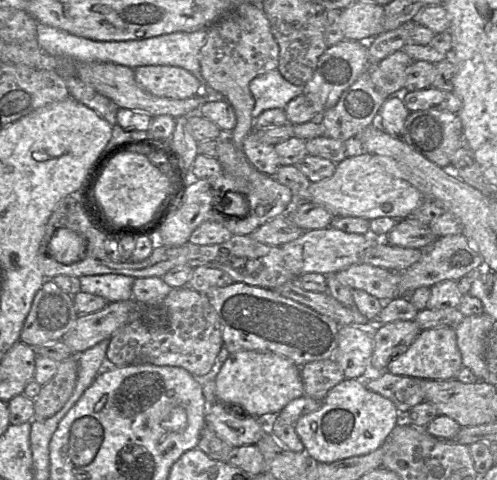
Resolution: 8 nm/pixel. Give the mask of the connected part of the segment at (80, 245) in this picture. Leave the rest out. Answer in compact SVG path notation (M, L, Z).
M66 227L57 229L48 243L48 255L65 265L83 260L86 249L86 238Z

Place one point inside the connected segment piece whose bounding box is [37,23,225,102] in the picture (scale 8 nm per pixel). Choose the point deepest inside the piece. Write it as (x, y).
(182, 49)

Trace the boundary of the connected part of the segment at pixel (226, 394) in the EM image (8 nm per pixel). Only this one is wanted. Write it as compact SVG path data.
M240 351L229 354L215 378L217 402L241 406L241 417L246 414L259 419L272 419L289 402L304 395L301 367L275 354Z

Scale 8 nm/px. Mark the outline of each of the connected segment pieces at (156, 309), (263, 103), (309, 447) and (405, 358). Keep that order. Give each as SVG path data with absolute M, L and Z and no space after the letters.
M187 286L172 288L162 299L155 302L134 304L126 322L111 336L106 358L115 367L150 364L154 366L180 367L197 379L203 379L212 369L223 347L220 319L205 293Z
M276 69L261 74L249 83L255 104L252 117L256 119L269 109L284 109L288 102L304 93L304 86L288 82Z
M344 379L328 392L321 407L302 416L294 429L312 460L333 463L375 451L401 420L402 414L391 400L369 390L360 379Z
M450 325L422 330L405 351L390 360L386 371L393 375L423 380L450 380L456 378L462 367L455 328Z

